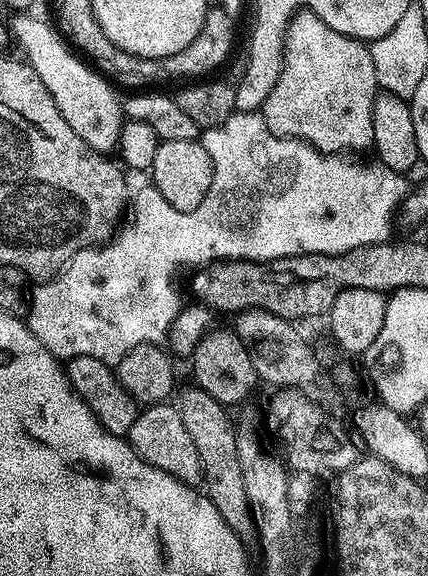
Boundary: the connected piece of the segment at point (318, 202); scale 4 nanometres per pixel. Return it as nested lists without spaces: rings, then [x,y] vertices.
[[[236,110],[235,114],[221,125],[206,128],[202,132],[201,142],[213,161],[213,181],[209,185],[209,193],[205,193],[205,201],[201,201],[201,205],[197,205],[197,209],[173,211],[169,201],[165,201],[165,197],[161,197],[159,190],[153,185],[146,185],[147,187],[141,188],[136,195],[134,192],[129,203],[129,214],[122,226],[114,232],[110,241],[79,251],[54,279],[40,282],[36,286],[39,287],[36,291],[34,288],[31,295],[31,309],[27,313],[25,322],[30,327],[33,337],[37,337],[37,341],[41,341],[41,345],[45,345],[45,349],[49,349],[49,353],[53,353],[56,359],[66,361],[75,355],[84,355],[85,357],[97,357],[97,361],[108,365],[118,365],[133,349],[166,344],[171,334],[171,326],[175,324],[175,319],[178,318],[185,303],[185,300],[179,296],[178,285],[175,284],[175,274],[182,267],[203,269],[208,265],[218,264],[220,261],[268,263],[270,259],[280,259],[290,255],[340,255],[349,249],[388,242],[392,238],[391,218],[394,217],[395,210],[399,206],[401,208],[404,206],[409,195],[409,184],[404,174],[394,172],[393,169],[382,165],[366,167],[363,163],[354,163],[351,160],[354,158],[343,155],[325,155],[314,147],[308,146],[307,143],[302,143],[299,139],[281,139],[265,125],[259,111]]]

